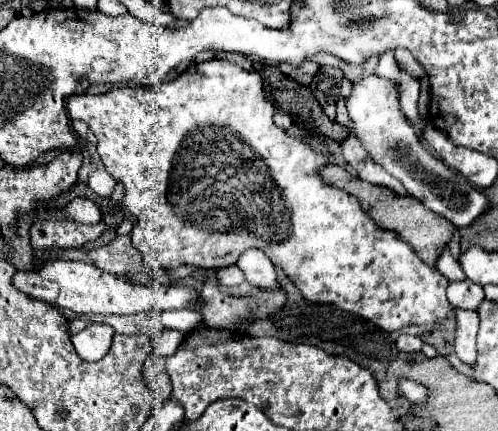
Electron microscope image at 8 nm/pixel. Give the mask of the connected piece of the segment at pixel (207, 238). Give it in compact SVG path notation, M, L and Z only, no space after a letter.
M215 59L215 61L207 61L207 63L193 63L177 79L167 81L167 83L159 85L157 89L155 87L113 87L109 93L103 93L103 95L73 95L67 99L69 117L83 119L85 123L89 123L91 131L99 139L97 151L99 151L107 171L115 177L115 181L123 183L123 187L125 187L125 207L137 219L131 229L131 245L141 253L145 267L165 269L165 271L181 267L181 265L193 265L193 267L201 267L201 269L219 269L219 267L229 267L229 265L237 263L239 255L247 249L261 249L273 261L273 265L277 265L285 271L285 275L295 283L295 287L301 291L301 295L311 303L337 305L339 309L355 313L385 331L397 331L407 325L435 325L435 323L443 325L453 315L453 307L449 305L449 301L445 297L445 289L447 289L449 281L437 269L423 263L405 241L397 239L397 233L377 227L369 219L369 215L365 215L365 211L361 211L361 205L357 203L357 199L353 199L345 191L337 191L337 189L325 185L319 179L317 171L321 165L327 163L327 159L323 155L315 153L309 147L309 143L287 135L281 127L275 125L275 121L273 121L275 105L269 99L269 91L265 89L265 83L261 83L261 79L263 77L255 71L249 73L235 63Z

